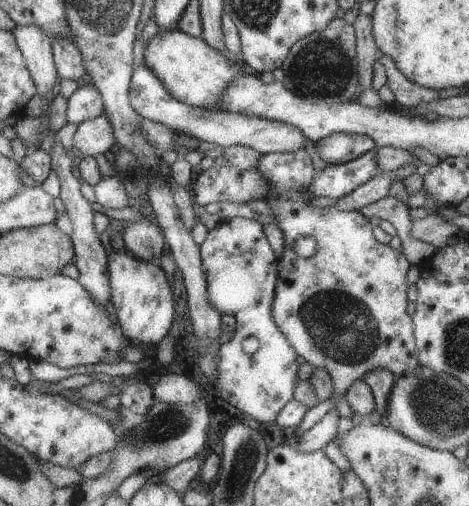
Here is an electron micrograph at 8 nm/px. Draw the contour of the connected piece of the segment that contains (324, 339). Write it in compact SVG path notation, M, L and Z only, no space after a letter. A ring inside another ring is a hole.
M305 149L290 153L262 154L254 169L259 171L268 184L268 195L263 200L269 205L277 219L277 228L283 235L283 252L277 261L277 278L270 306L271 318L296 354L313 368L326 370L332 380L331 397L334 398L334 404L329 412L295 441L296 449L300 453L313 453L322 450L336 435L339 418L335 410L336 397L345 393L354 380L361 379L363 374L371 369L386 368L396 377L419 366L412 318L405 311L405 290L408 285L406 274L410 262L402 252L375 241L371 233L372 225L359 211L342 211L335 207L319 208L310 205L315 196L310 193L308 187L316 170ZM298 236L312 236L317 241L317 252L311 258L299 258L293 252L291 243Z

